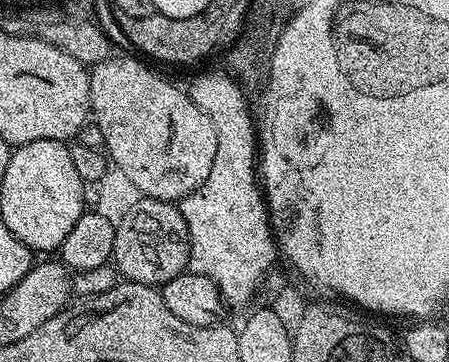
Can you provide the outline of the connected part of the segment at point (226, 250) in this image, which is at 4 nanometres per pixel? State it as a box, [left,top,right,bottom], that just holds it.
[179,74,279,308]

